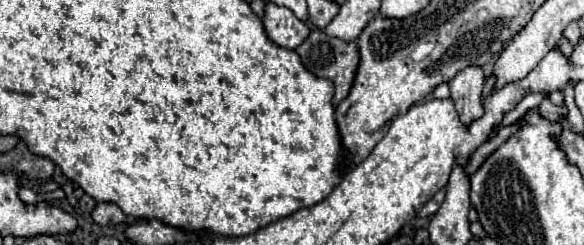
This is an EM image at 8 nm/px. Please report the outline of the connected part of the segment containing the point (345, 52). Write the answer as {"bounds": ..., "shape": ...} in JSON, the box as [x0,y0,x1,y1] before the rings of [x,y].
{"bounds":[295,28,359,104],"shape":[[[313,28],[311,34],[307,36],[307,40],[295,52],[301,56],[301,62],[305,64],[305,68],[309,72],[313,72],[319,78],[331,78],[333,80],[333,84],[335,84],[333,104],[339,104],[339,102],[343,102],[347,98],[347,94],[349,94],[351,86],[353,86],[357,68],[359,68],[359,48],[357,48],[355,42],[343,42],[339,38],[327,36],[319,28]]]}

